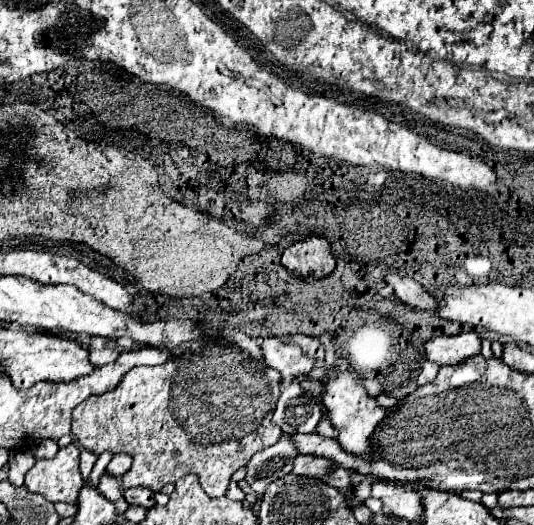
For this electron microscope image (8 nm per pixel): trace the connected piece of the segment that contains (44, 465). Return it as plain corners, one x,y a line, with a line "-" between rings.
67,445
53,459
41,459
25,477
31,493
43,495
51,503
75,503
85,485
79,473
79,447

